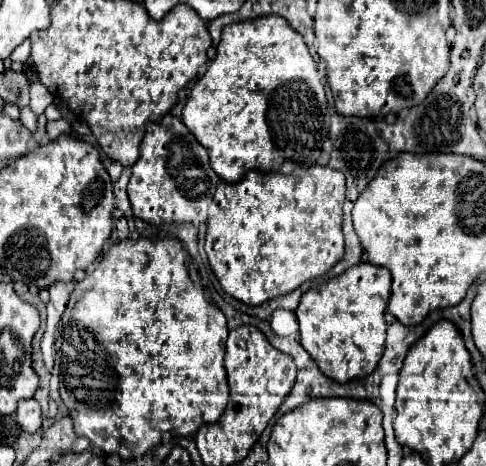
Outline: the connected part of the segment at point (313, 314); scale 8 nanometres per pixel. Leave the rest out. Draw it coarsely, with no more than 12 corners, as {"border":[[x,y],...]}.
{"border":[[358,263],[308,289],[300,343],[338,381],[386,341],[390,271]]}

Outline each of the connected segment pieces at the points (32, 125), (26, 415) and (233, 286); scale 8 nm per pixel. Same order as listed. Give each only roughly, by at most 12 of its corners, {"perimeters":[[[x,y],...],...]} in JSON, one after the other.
{"perimeters":[[[30,107],[20,109],[20,121],[36,131],[38,119]],[[34,399],[18,403],[16,423],[34,433],[42,425],[40,405]],[[344,175],[222,181],[206,253],[246,305],[344,253]]]}

